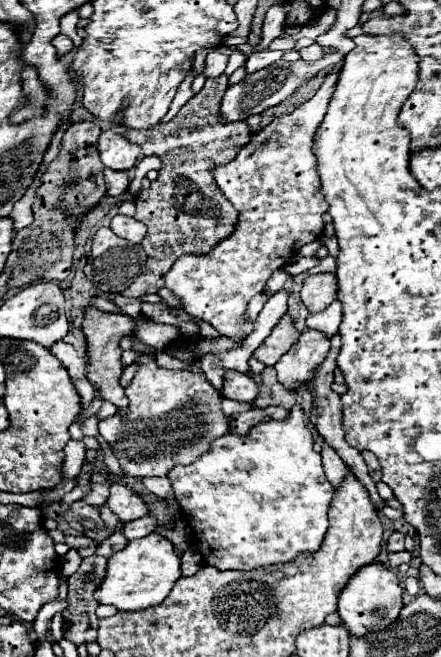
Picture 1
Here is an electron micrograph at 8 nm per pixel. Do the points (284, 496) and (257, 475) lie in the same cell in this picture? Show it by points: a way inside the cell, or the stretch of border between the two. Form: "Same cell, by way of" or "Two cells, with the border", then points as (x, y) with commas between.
Same cell, by way of (282, 491)

